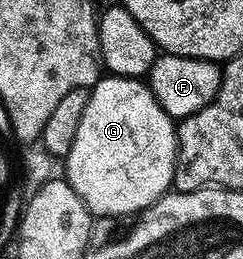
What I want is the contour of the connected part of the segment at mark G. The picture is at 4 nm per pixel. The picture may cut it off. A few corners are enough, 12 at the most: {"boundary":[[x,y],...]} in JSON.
{"boundary":[[101,76],[70,154],[97,218],[139,214],[176,174],[173,118]]}

